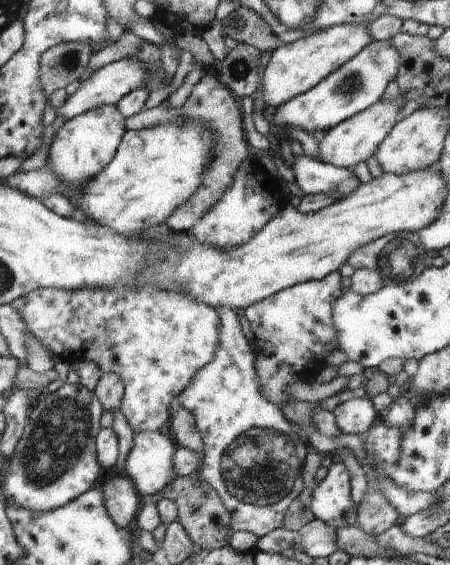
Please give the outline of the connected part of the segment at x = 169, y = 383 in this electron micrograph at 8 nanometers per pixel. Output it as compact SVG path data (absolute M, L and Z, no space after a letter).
M147 280L146 282L139 282L138 286L111 286L111 287L96 287L86 288L82 287L76 290L55 289L55 288L37 288L30 291L29 294L23 296L25 299L25 305L18 310L19 315L22 316L27 329L37 339L40 339L44 345L44 348L49 352L52 352L55 356L61 356L63 361L72 363L74 361L80 361L79 357L73 357L71 351L77 351L77 343L81 343L81 360L89 359L93 361L95 365L100 369L102 373L109 372L117 374L124 383L124 396L120 410L127 420L127 423L134 431L134 435L144 431L163 431L168 427L171 419L170 405L175 398L187 387L187 384L191 381L191 378L204 366L213 359L213 354L218 346L219 335L219 316L215 308L207 305L205 302L195 301L188 293L175 291L173 288L163 288L155 280Z

